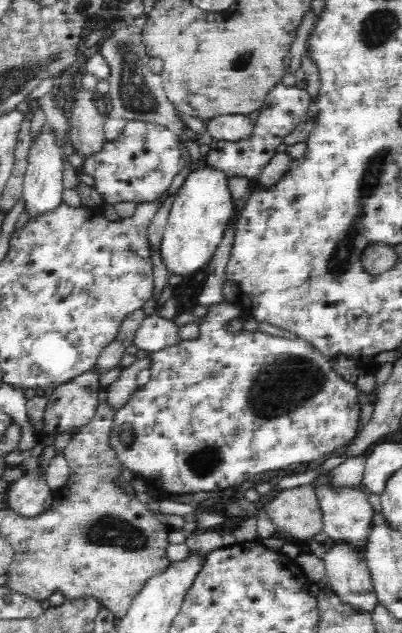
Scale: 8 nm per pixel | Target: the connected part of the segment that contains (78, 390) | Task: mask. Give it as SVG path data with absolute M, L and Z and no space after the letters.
M90 368L80 376L54 388L44 410L44 434L52 436L70 431L72 436L77 428L93 418L97 411L100 372Z

